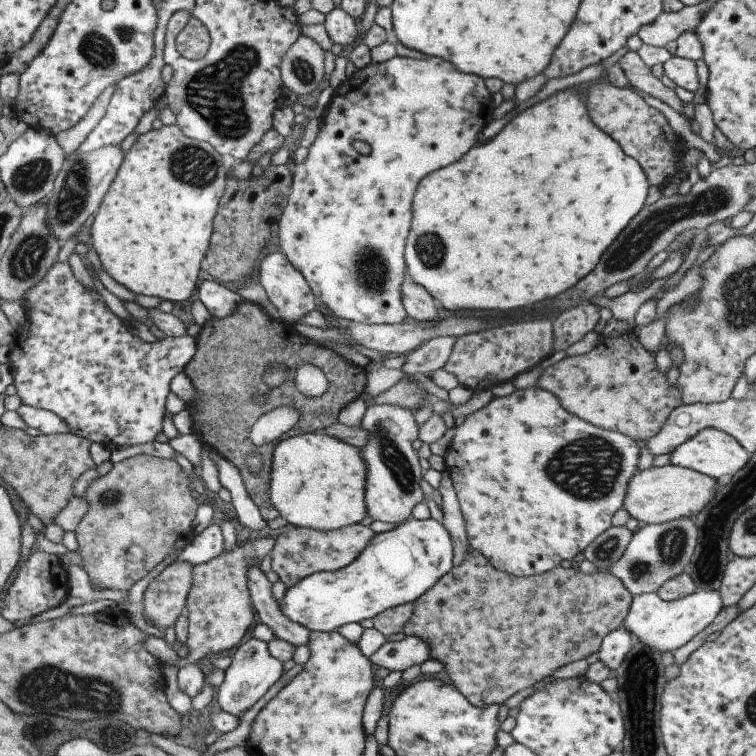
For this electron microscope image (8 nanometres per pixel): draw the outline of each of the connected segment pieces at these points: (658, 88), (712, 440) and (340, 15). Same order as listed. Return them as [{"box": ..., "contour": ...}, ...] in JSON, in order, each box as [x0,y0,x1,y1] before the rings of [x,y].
[{"box":[617,51,683,114],"contour":[[[635,51],[625,52],[618,59],[617,64],[623,71],[629,86],[633,86],[633,88],[637,88],[637,90],[641,90],[653,98],[658,98],[661,102],[665,102],[669,108],[673,108],[675,112],[681,114],[683,104],[673,89],[663,86],[661,81],[653,76],[651,67],[647,66]]]},{"box":[669,428,749,480],"contour":[[[703,428],[703,430],[699,430],[695,436],[685,440],[683,444],[679,444],[669,454],[669,464],[671,466],[688,468],[713,478],[713,480],[719,480],[721,476],[731,476],[741,466],[745,466],[747,460],[749,460],[748,452],[735,441],[735,438],[731,438],[729,434],[725,434],[725,432],[717,430],[717,428]]]},{"box":[324,6,360,46],"contour":[[[340,6],[326,14],[324,26],[333,43],[351,46],[351,44],[355,44],[355,38],[360,35],[358,23],[358,20],[355,20],[349,12]]]}]

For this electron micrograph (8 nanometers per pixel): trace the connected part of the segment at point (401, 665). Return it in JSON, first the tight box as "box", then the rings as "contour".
{"box":[370,636,431,672],"contour":[[[407,636],[402,641],[387,641],[370,659],[378,668],[403,672],[415,664],[422,665],[431,657],[431,648],[425,640],[419,636]]]}

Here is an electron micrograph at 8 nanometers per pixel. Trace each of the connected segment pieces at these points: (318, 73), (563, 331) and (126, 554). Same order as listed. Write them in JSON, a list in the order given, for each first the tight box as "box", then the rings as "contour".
[{"box":[283,35,325,96],"contour":[[[301,35],[283,58],[283,82],[297,96],[305,96],[321,86],[325,74],[325,50],[313,38]]]},{"box":[554,303,599,351],"contour":[[[581,303],[562,312],[554,321],[555,351],[566,350],[593,331],[599,312],[592,303]]]},{"box":[77,454,199,593],"contour":[[[140,454],[113,464],[112,469],[91,482],[86,490],[85,500],[89,502],[89,512],[77,526],[78,554],[82,557],[84,569],[91,580],[111,590],[127,593],[133,584],[149,576],[161,562],[165,562],[173,552],[185,548],[187,544],[179,544],[183,538],[193,534],[193,520],[197,516],[199,502],[191,496],[191,480],[189,474],[174,459]]]}]

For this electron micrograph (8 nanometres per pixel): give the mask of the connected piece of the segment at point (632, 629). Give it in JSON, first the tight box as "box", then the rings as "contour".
{"box":[623,587,723,654],"contour":[[[697,587],[693,594],[677,598],[673,602],[665,602],[653,593],[638,594],[630,602],[629,612],[623,621],[623,628],[631,634],[633,640],[641,642],[643,646],[657,650],[659,654],[685,645],[697,632],[701,632],[717,613],[723,608],[718,590],[707,587]]]}

